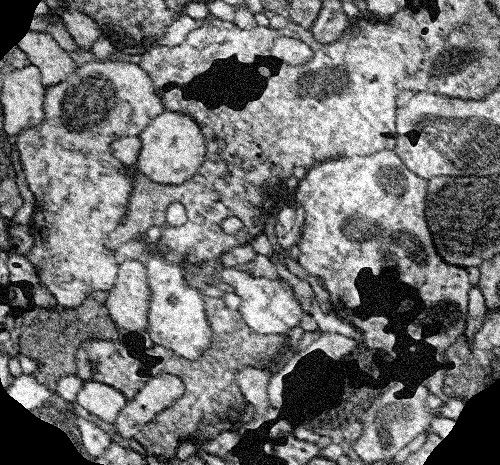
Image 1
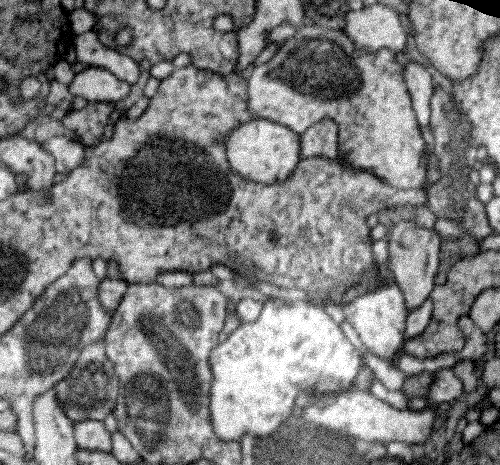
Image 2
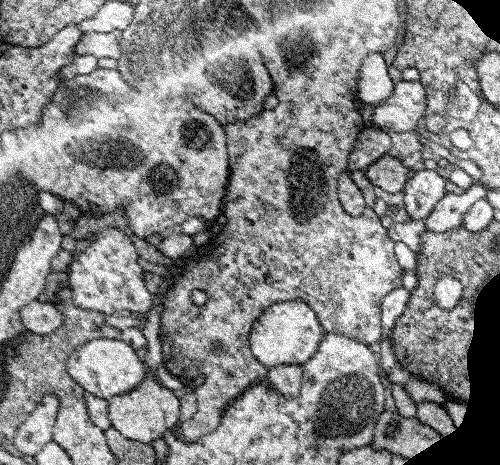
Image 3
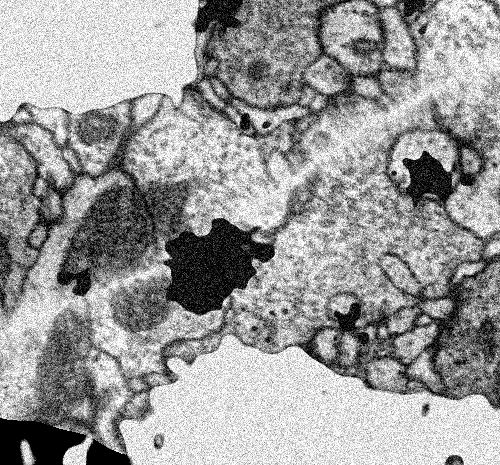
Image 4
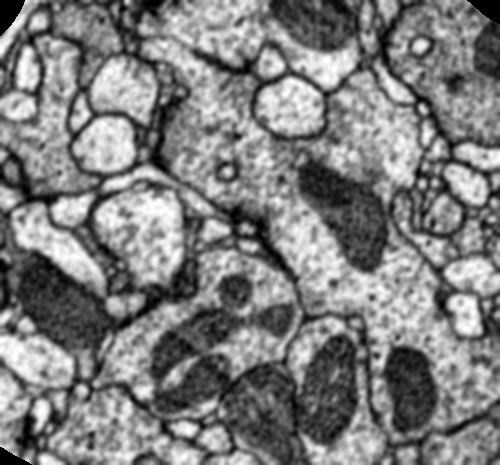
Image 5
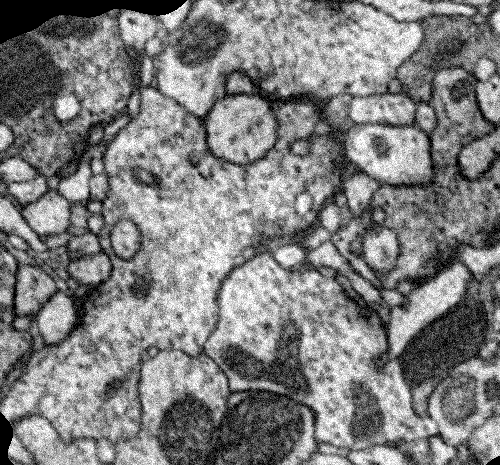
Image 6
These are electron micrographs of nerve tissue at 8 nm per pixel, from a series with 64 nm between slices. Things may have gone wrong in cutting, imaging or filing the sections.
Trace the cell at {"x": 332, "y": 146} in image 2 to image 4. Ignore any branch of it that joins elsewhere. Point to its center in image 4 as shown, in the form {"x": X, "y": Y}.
{"x": 471, "y": 161}

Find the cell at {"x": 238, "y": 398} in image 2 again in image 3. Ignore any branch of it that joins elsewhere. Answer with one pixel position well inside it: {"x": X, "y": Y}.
{"x": 106, "y": 277}

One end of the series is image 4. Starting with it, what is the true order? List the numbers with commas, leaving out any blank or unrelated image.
4, 6, 1, 3, 5, 2

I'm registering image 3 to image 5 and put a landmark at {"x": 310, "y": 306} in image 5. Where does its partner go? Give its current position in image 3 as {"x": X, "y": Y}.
{"x": 232, "y": 140}

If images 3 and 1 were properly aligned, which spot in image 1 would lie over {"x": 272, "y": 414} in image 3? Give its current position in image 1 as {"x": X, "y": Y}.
{"x": 98, "y": 175}

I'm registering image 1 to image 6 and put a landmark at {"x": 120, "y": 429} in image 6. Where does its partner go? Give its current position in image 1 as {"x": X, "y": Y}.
{"x": 482, "y": 78}

